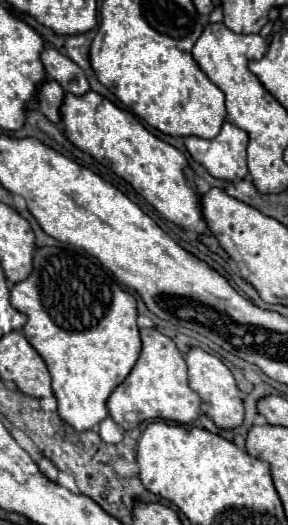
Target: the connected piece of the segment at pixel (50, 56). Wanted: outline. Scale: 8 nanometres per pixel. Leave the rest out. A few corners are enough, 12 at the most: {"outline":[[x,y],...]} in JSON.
{"outline":[[44,43],[40,59],[66,93],[84,95],[90,85],[72,59]]}

